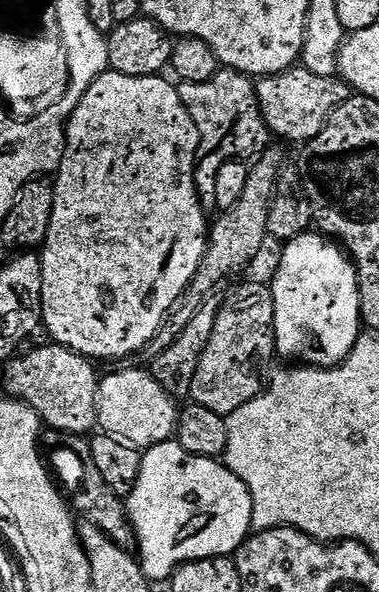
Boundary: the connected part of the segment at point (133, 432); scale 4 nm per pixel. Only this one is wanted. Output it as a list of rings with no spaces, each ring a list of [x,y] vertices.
[[[149,369],[118,370],[99,381],[98,426],[121,442],[130,442],[139,448],[169,442],[178,429],[179,413],[179,403],[158,383]]]

